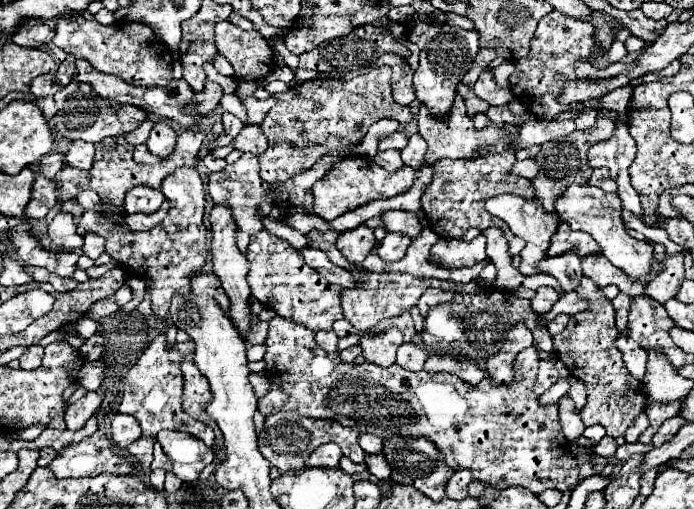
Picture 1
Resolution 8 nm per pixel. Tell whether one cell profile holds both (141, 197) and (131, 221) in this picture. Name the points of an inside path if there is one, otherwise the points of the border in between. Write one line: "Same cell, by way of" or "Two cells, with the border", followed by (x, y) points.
Two cells, with the border (127, 214), (147, 215), (157, 213), (157, 210), (161, 209), (161, 206), (163, 205), (163, 202), (166, 199)

